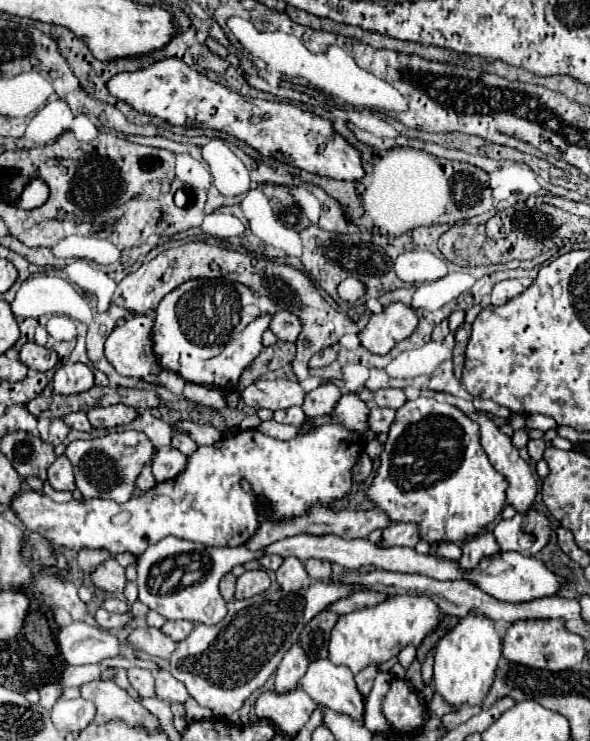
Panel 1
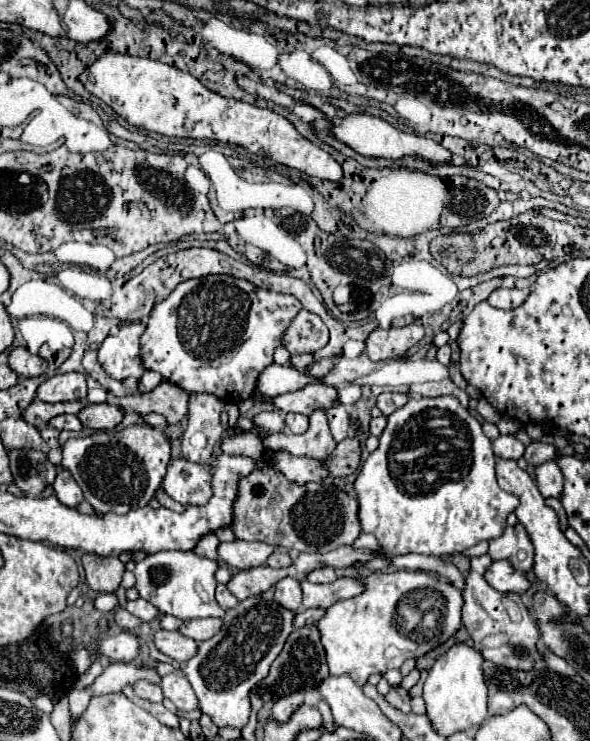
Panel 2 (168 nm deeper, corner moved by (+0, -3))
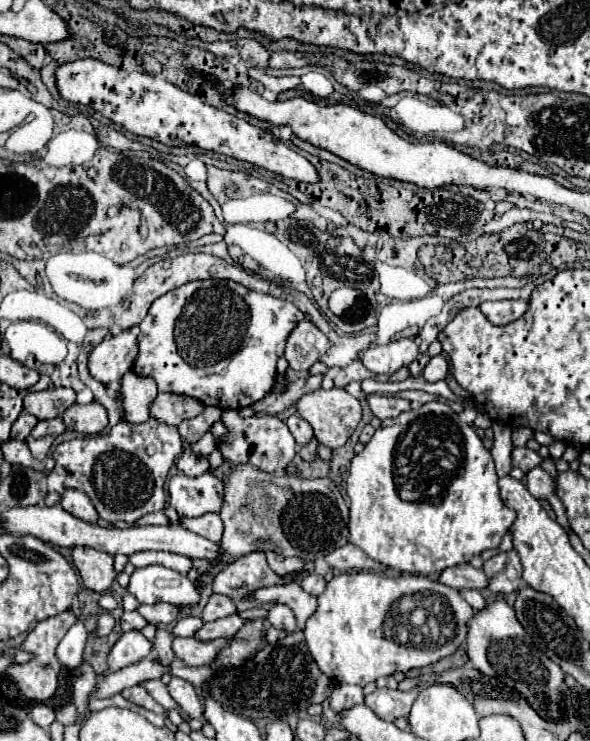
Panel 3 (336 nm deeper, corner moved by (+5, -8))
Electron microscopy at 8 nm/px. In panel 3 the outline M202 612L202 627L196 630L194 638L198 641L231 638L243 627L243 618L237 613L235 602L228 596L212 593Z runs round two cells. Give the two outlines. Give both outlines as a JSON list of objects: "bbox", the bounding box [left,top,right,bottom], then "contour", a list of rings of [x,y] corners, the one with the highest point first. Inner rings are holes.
[{"bbox":[201,593,237,622],"contour":[[[212,593],[207,603],[201,614],[203,622],[212,622],[237,613],[235,602],[228,596]]]},{"bbox":[194,614,244,641],"contour":[[[232,614],[212,622],[203,622],[202,627],[196,630],[194,638],[198,641],[216,640],[219,638],[231,638],[236,635],[240,627],[244,625],[243,618],[237,614]]]}]

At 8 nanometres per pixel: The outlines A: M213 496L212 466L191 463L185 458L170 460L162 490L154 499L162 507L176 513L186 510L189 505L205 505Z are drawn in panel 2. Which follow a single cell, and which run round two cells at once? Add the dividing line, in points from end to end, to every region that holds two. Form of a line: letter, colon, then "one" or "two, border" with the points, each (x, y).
A: two, border (162, 490), (175, 500), (186, 505)

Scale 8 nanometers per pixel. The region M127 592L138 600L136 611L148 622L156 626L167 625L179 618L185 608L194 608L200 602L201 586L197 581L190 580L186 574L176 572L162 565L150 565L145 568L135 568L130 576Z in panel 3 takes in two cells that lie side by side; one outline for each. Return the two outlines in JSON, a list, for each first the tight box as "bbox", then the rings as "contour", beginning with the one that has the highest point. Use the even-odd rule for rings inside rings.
[{"bbox":[127,566,201,611],"contour":[[[166,566],[135,568],[129,582],[127,592],[133,594],[139,604],[164,602],[182,611],[185,608],[194,608],[200,602],[201,586],[197,581]]]},{"bbox":[136,602,180,626],"contour":[[[159,602],[152,605],[139,604],[136,611],[148,622],[148,624],[155,624],[156,626],[167,625],[179,618],[180,609],[172,604]]]}]

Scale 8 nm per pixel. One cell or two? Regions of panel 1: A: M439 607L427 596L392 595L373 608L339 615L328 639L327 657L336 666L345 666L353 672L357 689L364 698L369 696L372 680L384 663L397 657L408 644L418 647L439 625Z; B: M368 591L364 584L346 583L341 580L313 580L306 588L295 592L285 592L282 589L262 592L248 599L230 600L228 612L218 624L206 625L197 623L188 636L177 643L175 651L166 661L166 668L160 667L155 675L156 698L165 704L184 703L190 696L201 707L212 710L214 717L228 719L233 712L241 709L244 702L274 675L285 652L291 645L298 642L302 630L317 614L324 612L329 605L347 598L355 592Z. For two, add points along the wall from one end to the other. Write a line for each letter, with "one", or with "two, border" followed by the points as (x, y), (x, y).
A: two, border (381, 666), (376, 663), (368, 663), (353, 674)
B: two, border (166, 667), (184, 685), (189, 696)

